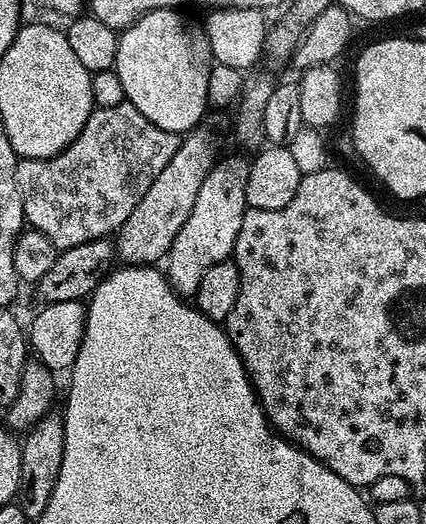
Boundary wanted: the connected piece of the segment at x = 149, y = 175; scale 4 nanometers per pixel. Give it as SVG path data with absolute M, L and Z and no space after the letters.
M124 100L118 107L93 108L92 113L82 127L82 131L78 135L78 139L74 139L74 143L70 143L70 147L66 147L58 155L47 157L41 161L30 159L29 157L17 160L16 182L18 183L18 191L22 195L25 222L31 228L38 230L42 235L46 235L46 239L50 239L50 243L54 243L54 247L58 251L77 247L82 243L90 243L91 240L111 238L122 227L122 223L126 223L126 219L130 219L130 211L134 211L134 207L138 207L138 199L142 199L142 195L146 195L146 191L150 191L150 183L154 183L154 179L158 179L162 167L166 167L166 163L170 163L174 151L178 151L181 140L181 134L162 131L162 127L150 123L150 119L146 119L146 115L142 115L142 111L134 108L129 101Z

